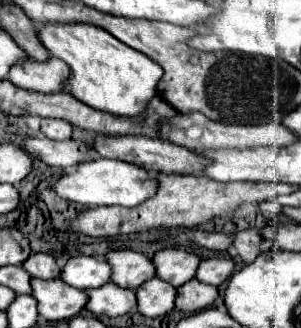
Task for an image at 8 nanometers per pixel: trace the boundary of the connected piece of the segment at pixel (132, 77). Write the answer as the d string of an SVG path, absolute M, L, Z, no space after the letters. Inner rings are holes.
M46 22L44 26L38 26L36 32L44 48L70 66L70 76L64 80L64 90L80 102L116 116L136 116L156 94L156 84L162 78L162 68L158 68L158 64L142 52L116 40L104 28L82 22Z

